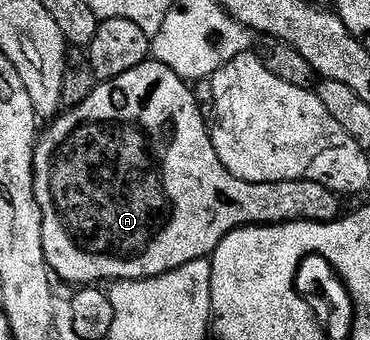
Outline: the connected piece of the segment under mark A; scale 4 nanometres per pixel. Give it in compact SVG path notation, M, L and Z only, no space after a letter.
M148 58L143 64L134 66L133 69L127 70L120 77L113 80L105 80L97 83L96 89L90 94L90 98L86 98L86 102L82 102L77 108L68 108L61 111L59 115L51 121L52 124L48 129L39 133L36 141L36 153L34 154L34 194L38 206L42 210L42 250L44 257L48 263L51 275L57 281L65 280L68 284L76 284L75 286L96 286L100 280L108 280L107 282L115 282L117 280L145 280L146 278L154 278L166 274L170 270L178 270L178 266L186 266L186 262L194 262L195 260L203 260L211 257L212 252L222 242L222 238L226 238L226 234L230 234L236 228L251 228L254 224L289 224L295 220L309 220L310 222L318 222L319 224L329 224L331 220L337 219L341 215L340 203L341 197L337 193L331 192L326 186L322 186L318 182L310 182L309 180L291 180L290 182L246 182L242 178L238 178L234 174L230 174L230 170L226 170L226 166L222 166L222 162L218 158L218 154L214 150L214 142L212 141L212 133L209 125L204 125L205 113L201 111L198 102L195 101L195 94L190 87L189 81L183 80L178 74L174 74L174 70L170 70L170 66L160 64L155 58Z

